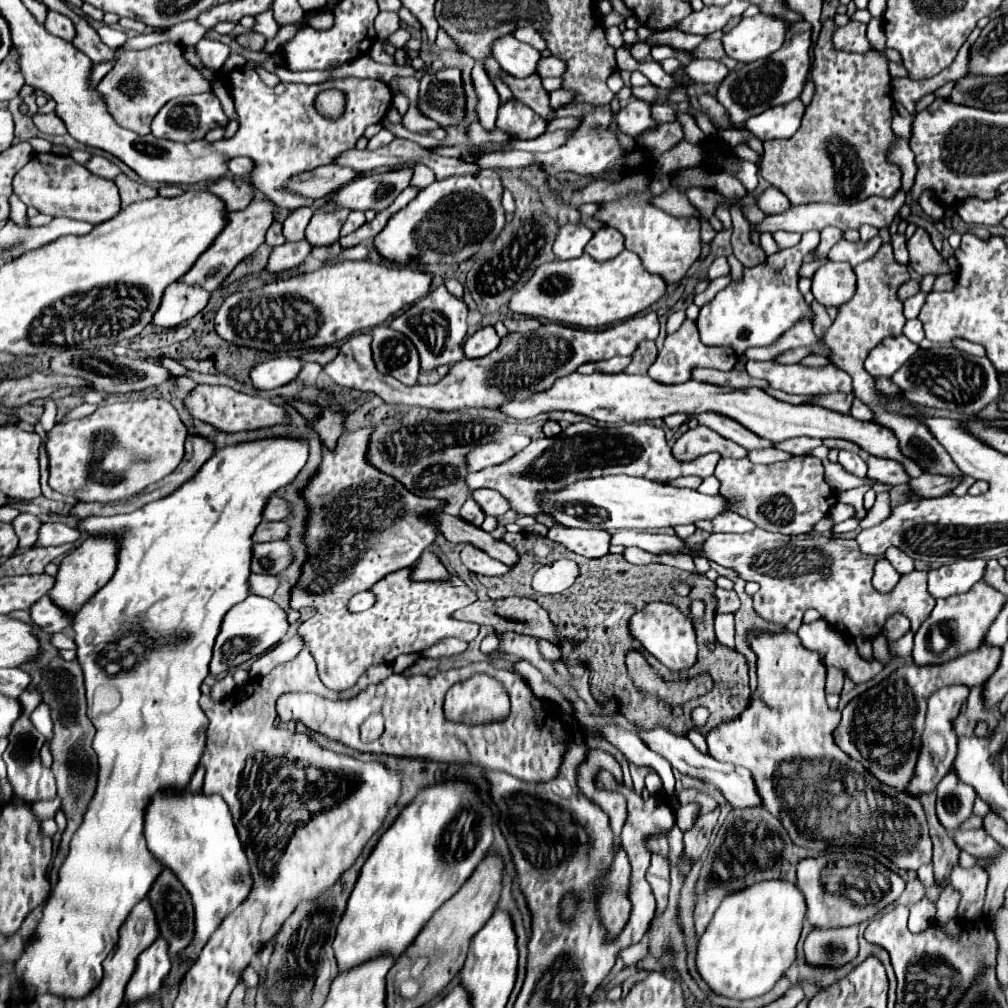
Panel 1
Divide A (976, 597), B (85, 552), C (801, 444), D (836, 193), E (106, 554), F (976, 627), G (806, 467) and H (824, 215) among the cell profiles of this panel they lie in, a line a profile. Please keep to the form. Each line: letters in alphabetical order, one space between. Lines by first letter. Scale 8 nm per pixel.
A F
B E
C
D
G
H

